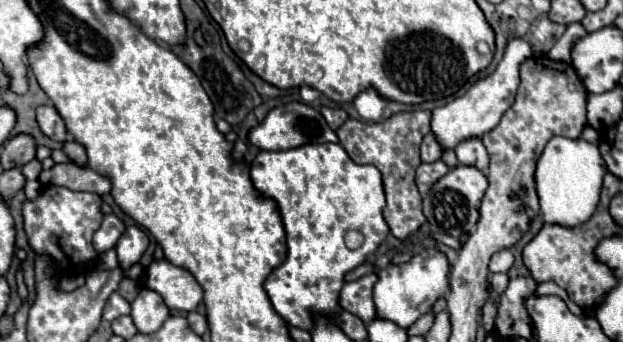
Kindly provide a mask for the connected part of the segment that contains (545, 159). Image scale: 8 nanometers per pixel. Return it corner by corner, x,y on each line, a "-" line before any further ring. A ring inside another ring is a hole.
553,137
545,145
535,169
535,185
543,221
547,225
565,225
565,227
577,227
589,221
589,217
597,209
605,173
607,167
597,145
581,137
579,139

